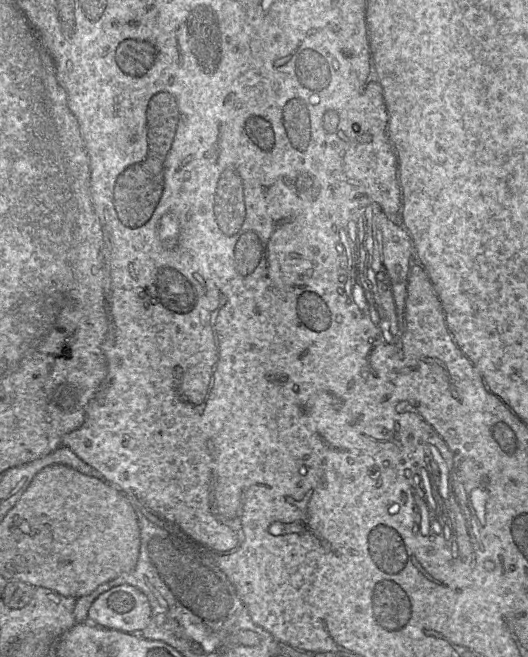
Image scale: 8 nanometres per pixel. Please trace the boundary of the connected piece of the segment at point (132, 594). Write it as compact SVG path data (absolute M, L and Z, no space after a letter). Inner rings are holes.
M123 584L100 594L93 601L86 622L130 633L144 629L150 616L146 595L132 585Z

